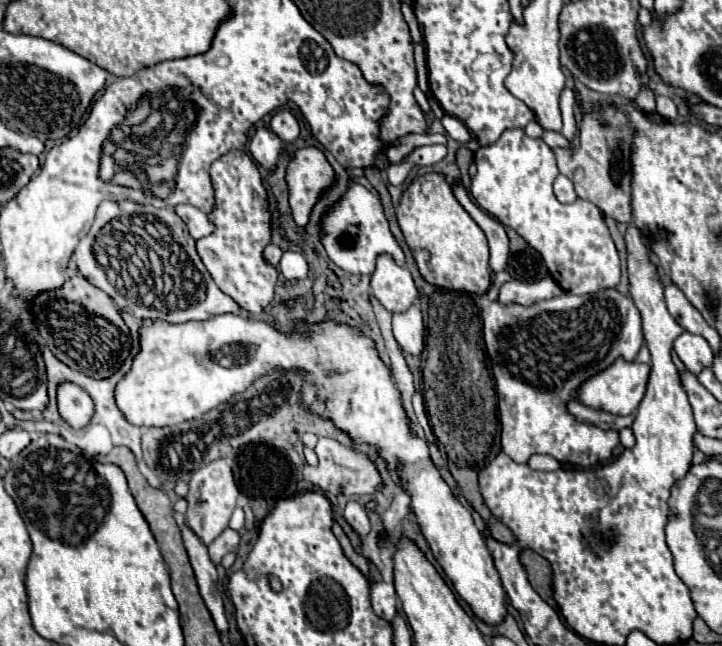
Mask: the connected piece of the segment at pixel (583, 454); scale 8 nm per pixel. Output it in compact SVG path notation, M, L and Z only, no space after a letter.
M602 290L590 296L574 296L564 292L558 298L534 302L530 306L510 304L502 306L492 302L484 308L484 342L486 354L490 358L490 372L496 384L498 396L498 420L500 420L500 444L502 452L508 454L514 462L528 462L532 454L548 454L560 464L590 468L598 462L604 462L612 456L612 450L620 442L616 430L602 430L594 424L578 422L574 414L568 412L568 402L576 398L582 382L600 374L614 360L624 358L628 362L636 360L638 350L644 342L642 338L642 320L634 302L620 294L618 290Z

